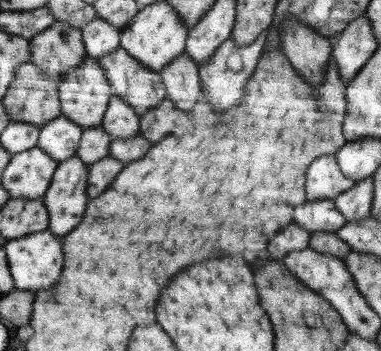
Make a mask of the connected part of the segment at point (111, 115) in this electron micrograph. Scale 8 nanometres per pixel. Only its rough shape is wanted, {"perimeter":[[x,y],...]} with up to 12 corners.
{"perimeter":[[112,96],[101,126],[110,139],[134,139],[140,116]]}

